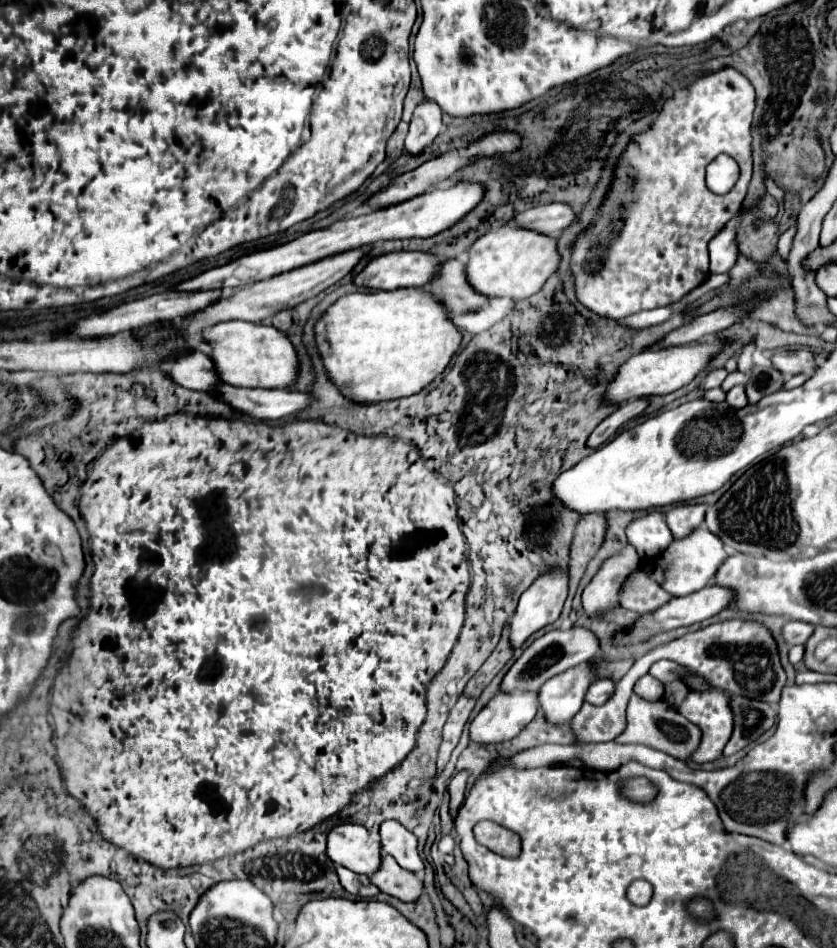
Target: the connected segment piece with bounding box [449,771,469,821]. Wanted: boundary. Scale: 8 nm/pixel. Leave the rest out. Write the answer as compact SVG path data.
M461 771L457 773L451 783L449 783L449 795L451 795L451 803L449 803L449 813L451 813L451 819L455 821L455 811L459 811L463 799L465 799L465 785L467 785L467 777L469 777L469 771Z

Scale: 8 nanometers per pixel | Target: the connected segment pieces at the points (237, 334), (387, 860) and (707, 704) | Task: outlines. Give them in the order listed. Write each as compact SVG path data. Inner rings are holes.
M223 321L203 331L203 343L209 345L209 357L215 373L223 383L235 387L287 387L297 377L297 353L287 335L275 327L247 323L247 321Z
M385 855L381 861L381 867L371 875L371 883L379 887L379 891L393 895L405 903L417 901L417 897L423 891L423 881L397 865L397 861L391 855Z
M719 689L703 693L691 691L677 711L703 733L701 745L691 759L697 763L719 759L733 731L733 713L727 695Z

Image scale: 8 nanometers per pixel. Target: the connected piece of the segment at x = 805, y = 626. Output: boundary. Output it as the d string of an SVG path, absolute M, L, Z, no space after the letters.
M789 621L781 629L781 635L789 645L803 645L811 633L813 633L813 625L803 621Z

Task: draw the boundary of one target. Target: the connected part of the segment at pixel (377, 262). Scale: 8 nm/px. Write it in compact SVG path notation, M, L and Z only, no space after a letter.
M393 251L373 257L363 271L353 277L357 287L403 289L427 285L439 271L441 259L429 253Z

